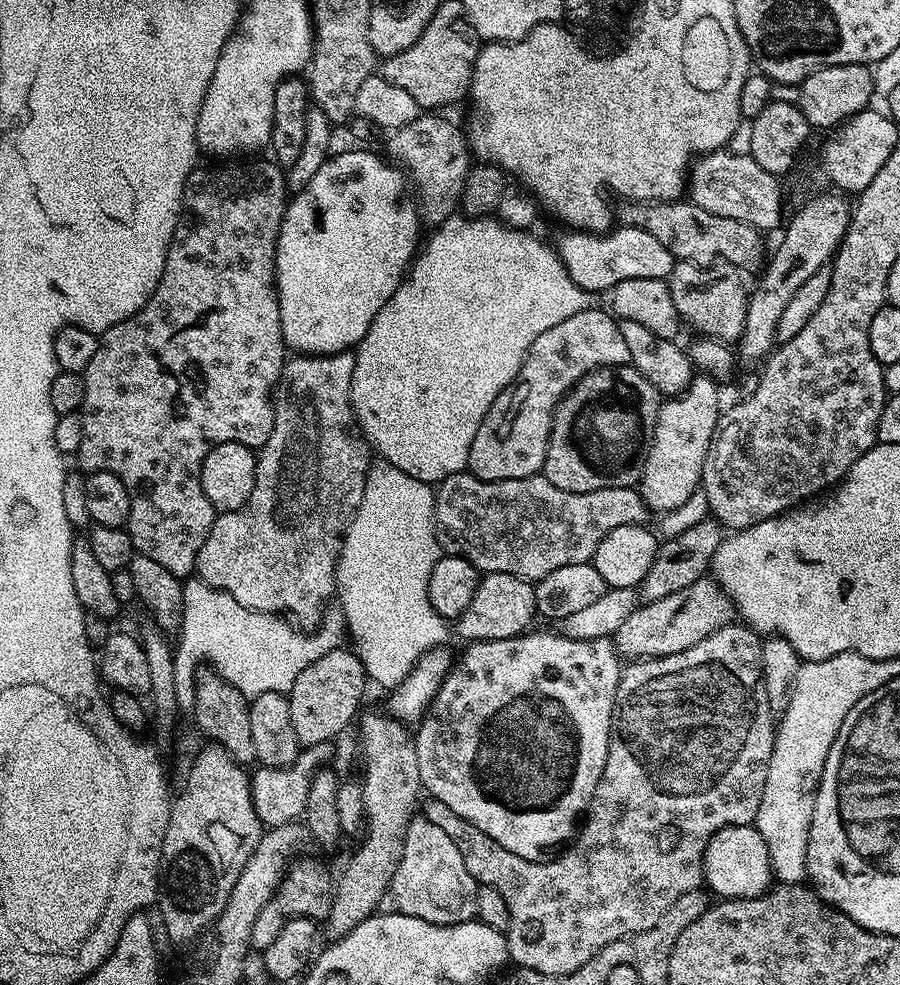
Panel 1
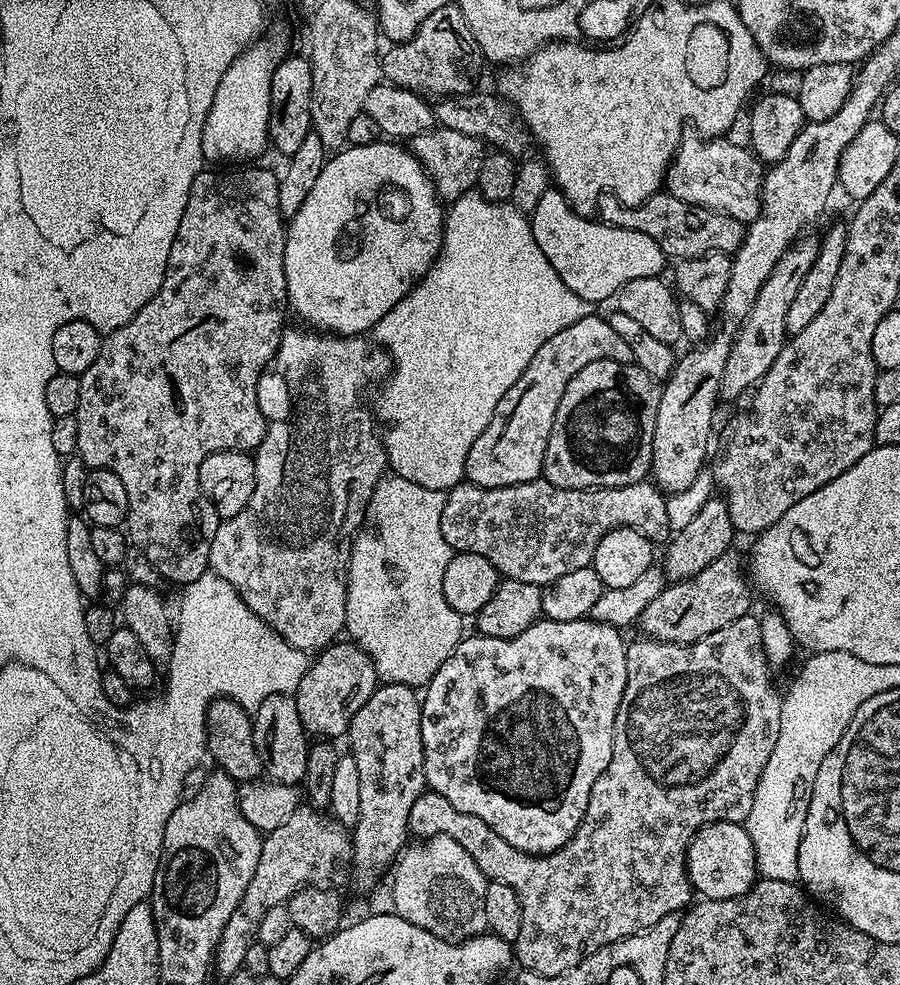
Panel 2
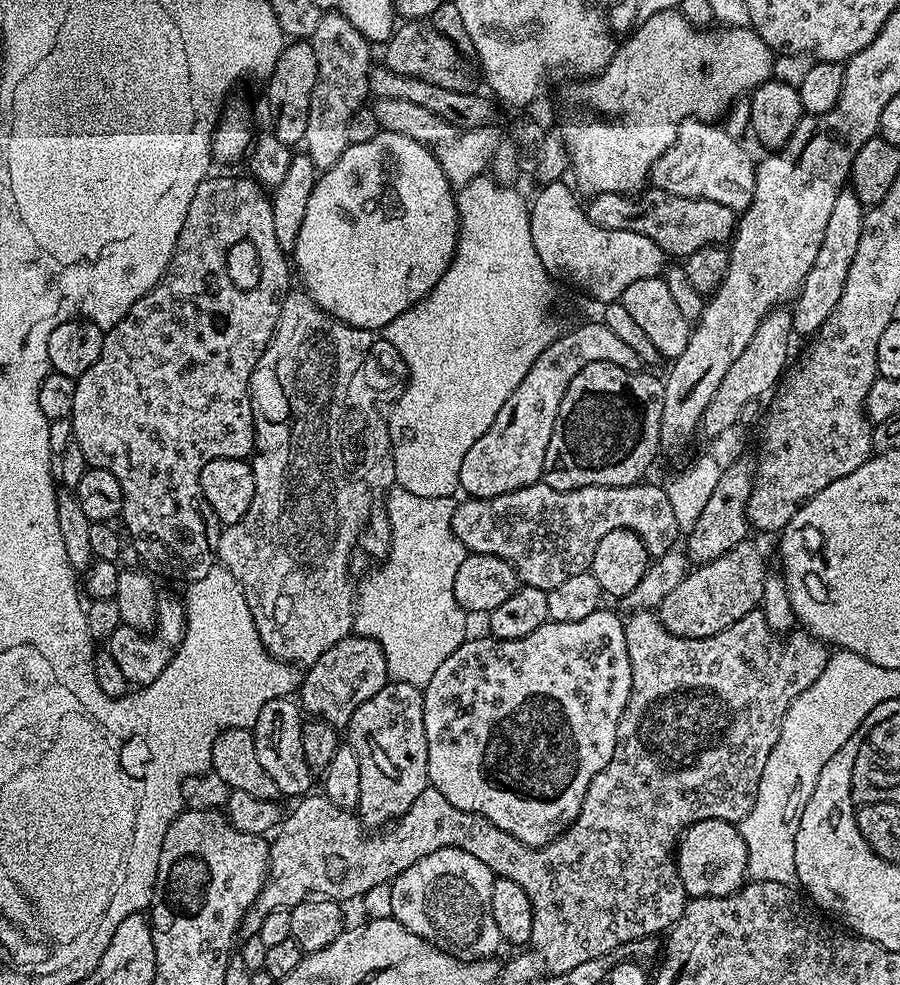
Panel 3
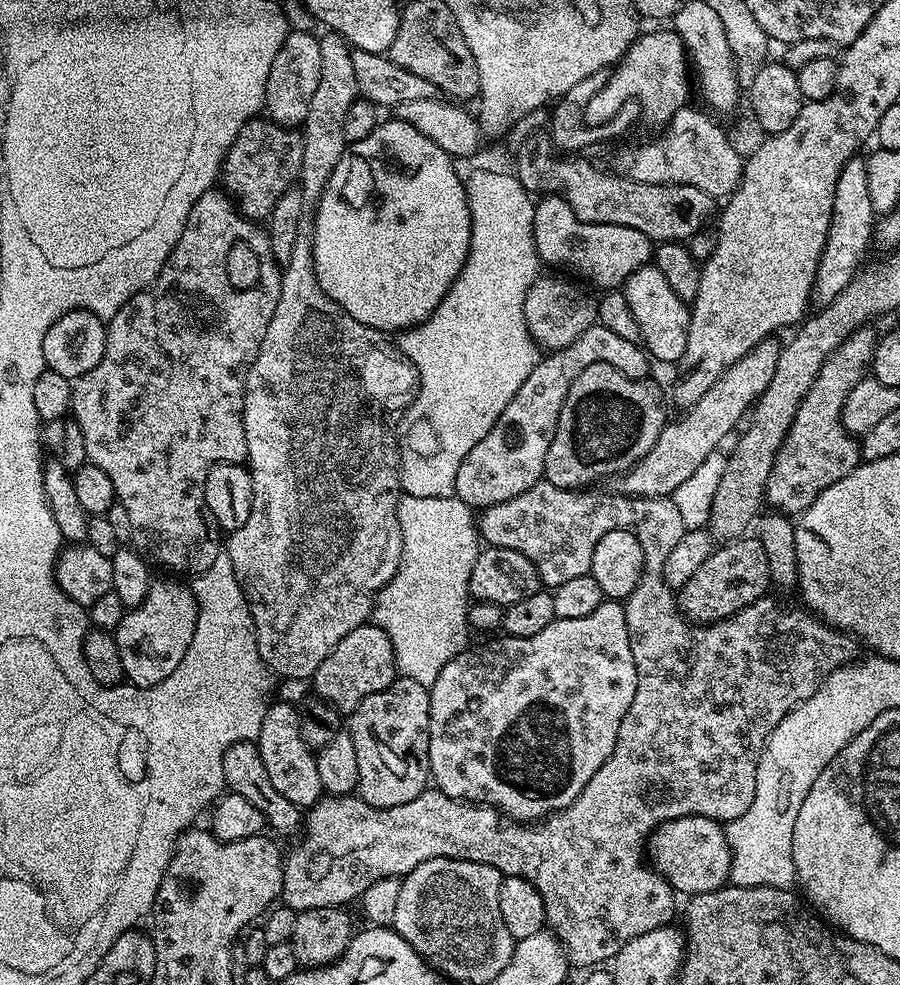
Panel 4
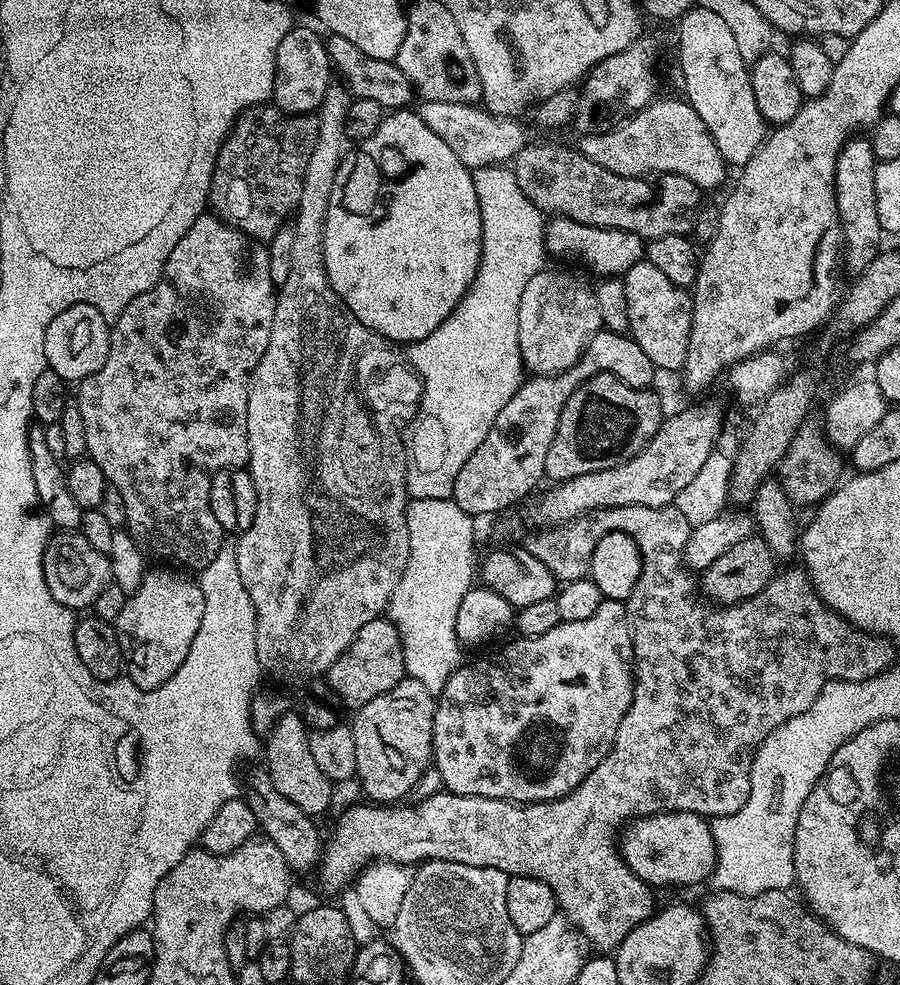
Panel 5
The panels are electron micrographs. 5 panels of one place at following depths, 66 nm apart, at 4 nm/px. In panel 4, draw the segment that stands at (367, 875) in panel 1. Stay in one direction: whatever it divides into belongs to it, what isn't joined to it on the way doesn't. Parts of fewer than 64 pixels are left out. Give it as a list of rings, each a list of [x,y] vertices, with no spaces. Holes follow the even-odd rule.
[[[400,676],[386,690],[378,690],[378,694],[370,694],[370,698],[362,698],[362,702],[354,709],[346,720],[346,730],[350,738],[354,738],[354,750],[358,754],[358,795],[370,806],[375,808],[389,808],[390,806],[402,806],[406,802],[414,802],[418,794],[422,794],[429,787],[432,771],[430,770],[430,698],[428,689],[423,688],[418,682],[410,678]]]

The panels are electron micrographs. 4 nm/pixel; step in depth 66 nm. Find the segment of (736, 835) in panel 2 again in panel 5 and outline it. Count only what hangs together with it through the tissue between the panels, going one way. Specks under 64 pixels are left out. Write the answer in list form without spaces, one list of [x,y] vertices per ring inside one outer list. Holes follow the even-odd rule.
[[[653,812],[650,816],[633,819],[622,836],[622,855],[630,870],[634,870],[638,878],[653,886],[700,884],[703,880],[708,882],[712,879],[712,871],[716,869],[716,843],[711,823],[693,812]]]

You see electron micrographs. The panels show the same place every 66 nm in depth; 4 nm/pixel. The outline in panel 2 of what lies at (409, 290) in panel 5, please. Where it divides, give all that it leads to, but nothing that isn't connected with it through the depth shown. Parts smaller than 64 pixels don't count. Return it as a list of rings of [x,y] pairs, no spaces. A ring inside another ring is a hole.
[[[381,142],[370,146],[348,146],[335,154],[329,155],[322,166],[322,174],[314,181],[310,195],[302,206],[298,206],[298,214],[287,221],[284,233],[284,273],[286,274],[286,290],[288,291],[288,307],[294,313],[297,321],[303,322],[309,329],[330,332],[337,336],[359,336],[368,334],[375,329],[379,322],[398,301],[409,292],[427,273],[428,268],[435,262],[436,255],[442,248],[444,237],[445,205],[436,194],[432,179],[420,160],[403,143]]]

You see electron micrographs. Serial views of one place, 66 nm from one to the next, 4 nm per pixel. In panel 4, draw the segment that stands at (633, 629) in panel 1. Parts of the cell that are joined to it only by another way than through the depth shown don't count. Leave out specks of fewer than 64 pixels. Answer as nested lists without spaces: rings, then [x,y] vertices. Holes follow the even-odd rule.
[[[741,538],[731,542],[724,542],[719,545],[710,554],[710,558],[706,558],[706,562],[702,562],[702,566],[698,566],[698,571],[690,578],[690,582],[686,582],[678,590],[678,608],[681,613],[691,623],[697,626],[707,626],[716,624],[720,620],[730,618],[734,614],[738,614],[738,610],[742,610],[746,606],[750,606],[756,600],[762,599],[770,588],[770,566],[766,562],[766,550],[762,550],[762,542],[759,538]]]

